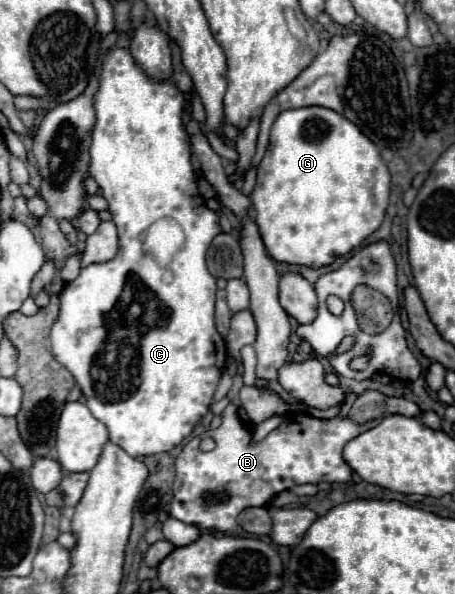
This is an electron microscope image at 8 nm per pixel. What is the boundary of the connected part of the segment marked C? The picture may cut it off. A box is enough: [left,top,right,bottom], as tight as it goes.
[51,48,227,458]

